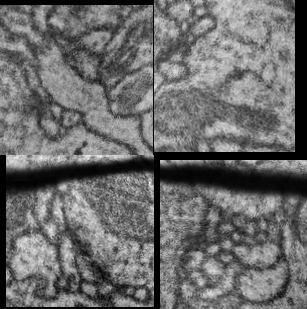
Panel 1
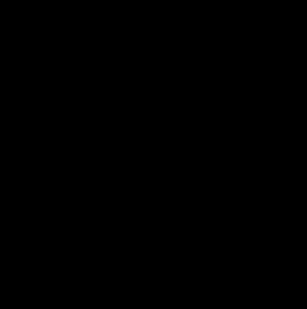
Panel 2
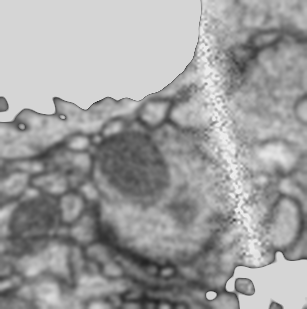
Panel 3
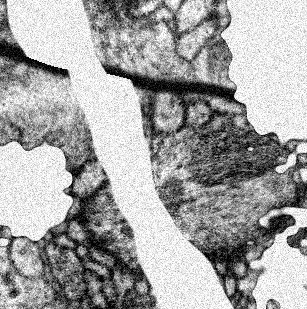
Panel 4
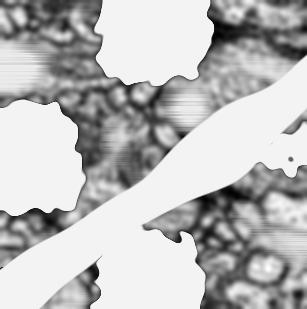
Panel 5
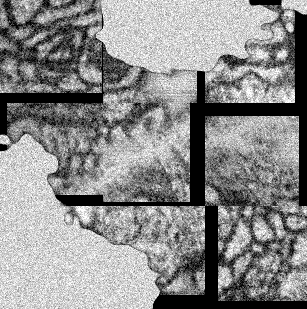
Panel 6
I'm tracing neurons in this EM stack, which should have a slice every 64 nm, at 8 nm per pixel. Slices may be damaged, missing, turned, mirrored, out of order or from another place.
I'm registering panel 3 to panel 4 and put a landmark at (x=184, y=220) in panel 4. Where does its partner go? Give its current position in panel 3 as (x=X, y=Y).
(x=176, y=227)

